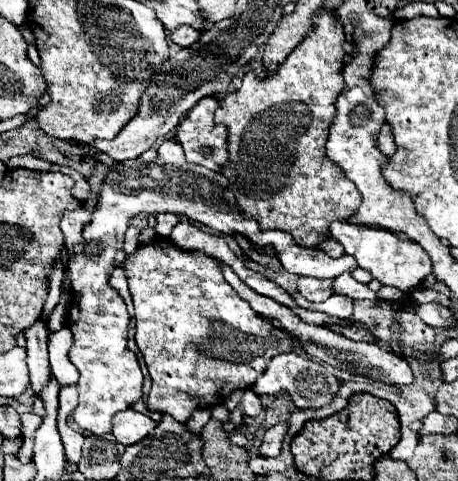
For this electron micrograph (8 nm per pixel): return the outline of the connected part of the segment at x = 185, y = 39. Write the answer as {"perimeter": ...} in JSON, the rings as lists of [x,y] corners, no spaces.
{"perimeter":[[[181,25],[181,27],[177,27],[175,31],[171,31],[169,39],[171,39],[173,43],[181,45],[181,47],[189,47],[189,45],[193,45],[201,35],[203,35],[203,31],[193,29],[193,27],[189,27],[189,25]]]}

